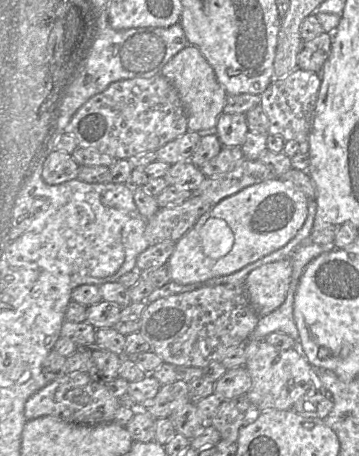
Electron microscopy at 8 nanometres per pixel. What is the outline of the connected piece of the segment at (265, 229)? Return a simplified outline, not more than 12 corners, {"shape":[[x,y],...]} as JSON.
{"shape":[[273,175],[222,199],[176,241],[171,281],[229,275],[304,225]]}

